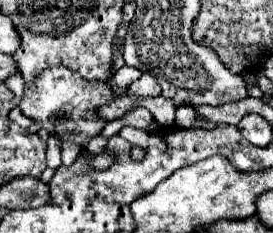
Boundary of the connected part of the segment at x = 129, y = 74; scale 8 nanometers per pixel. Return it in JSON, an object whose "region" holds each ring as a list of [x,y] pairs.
{"region":[[[124,65],[124,67],[120,67],[118,71],[114,71],[114,75],[112,75],[106,83],[108,83],[110,89],[112,89],[114,85],[116,85],[116,87],[128,87],[128,85],[130,85],[132,81],[136,81],[140,75],[142,75],[142,73],[140,73],[138,69]]]}

